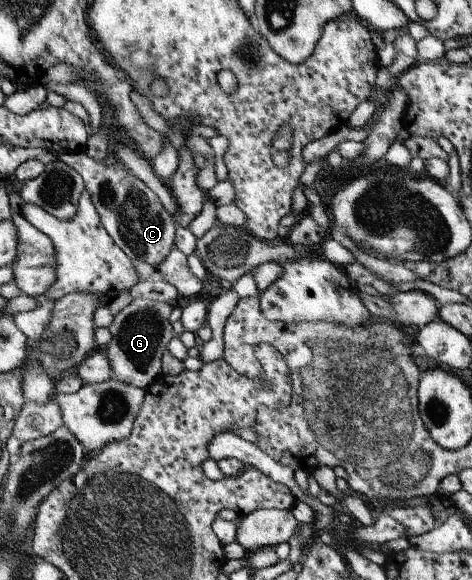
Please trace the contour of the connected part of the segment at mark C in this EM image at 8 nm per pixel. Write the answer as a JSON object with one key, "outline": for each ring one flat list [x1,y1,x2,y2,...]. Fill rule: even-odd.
{"outline":[[84,150,60,151,58,160,79,174,101,226,128,260,145,262,154,269,165,260,169,250,174,247,175,224,160,198,141,180,125,172,123,168,117,168,117,165,102,166,99,161,89,158]]}

